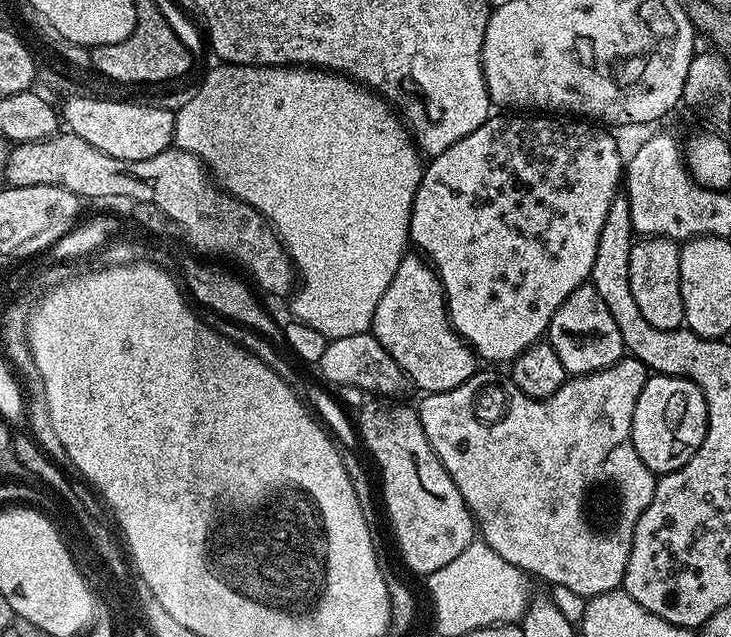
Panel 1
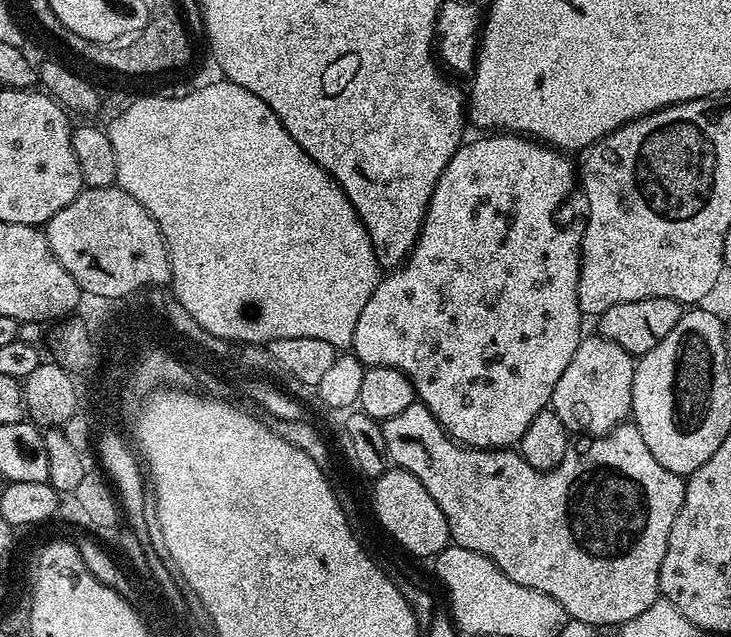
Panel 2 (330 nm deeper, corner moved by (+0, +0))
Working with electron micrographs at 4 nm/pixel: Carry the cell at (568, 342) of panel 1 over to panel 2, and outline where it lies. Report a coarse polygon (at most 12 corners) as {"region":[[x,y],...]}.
{"region":[[585,335],[554,386],[569,433],[629,419],[636,360]]}

